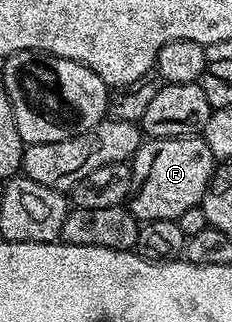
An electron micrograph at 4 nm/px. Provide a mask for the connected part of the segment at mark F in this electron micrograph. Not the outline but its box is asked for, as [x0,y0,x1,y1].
[130,135,216,222]

